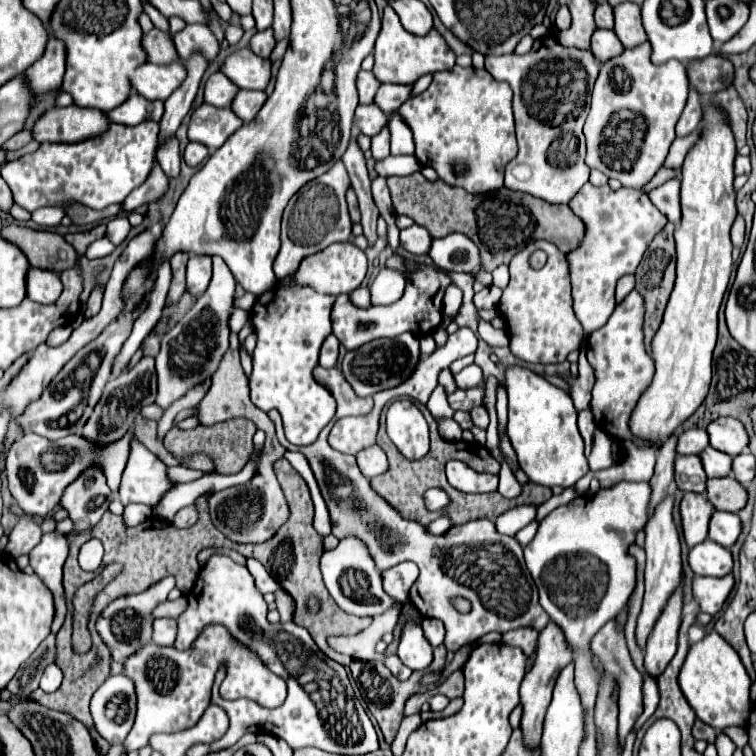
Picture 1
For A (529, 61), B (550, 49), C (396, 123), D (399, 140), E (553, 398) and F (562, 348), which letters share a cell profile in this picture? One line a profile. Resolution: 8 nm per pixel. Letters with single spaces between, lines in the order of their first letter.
A B
C D
E
F

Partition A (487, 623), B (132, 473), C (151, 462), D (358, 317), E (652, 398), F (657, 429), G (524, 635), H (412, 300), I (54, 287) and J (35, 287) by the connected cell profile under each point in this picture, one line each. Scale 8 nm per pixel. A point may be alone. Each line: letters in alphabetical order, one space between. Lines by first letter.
A
B C
D H
E F
G
I J

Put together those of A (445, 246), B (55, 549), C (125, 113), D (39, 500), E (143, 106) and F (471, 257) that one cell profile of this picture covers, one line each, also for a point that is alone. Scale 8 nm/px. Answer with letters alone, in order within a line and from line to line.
A F
B
C E
D

